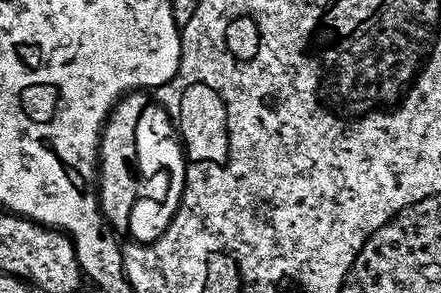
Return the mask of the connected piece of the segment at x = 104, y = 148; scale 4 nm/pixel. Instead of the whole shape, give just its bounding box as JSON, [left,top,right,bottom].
[97,91,149,232]

